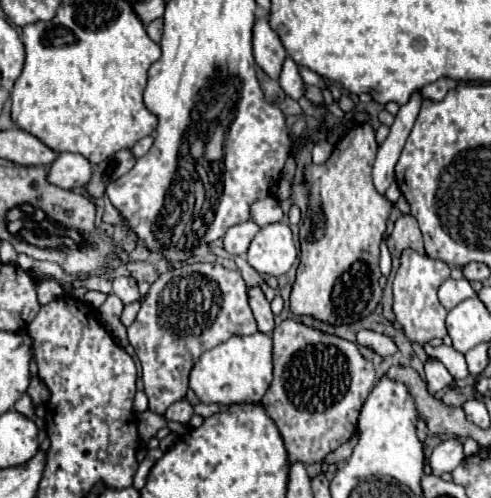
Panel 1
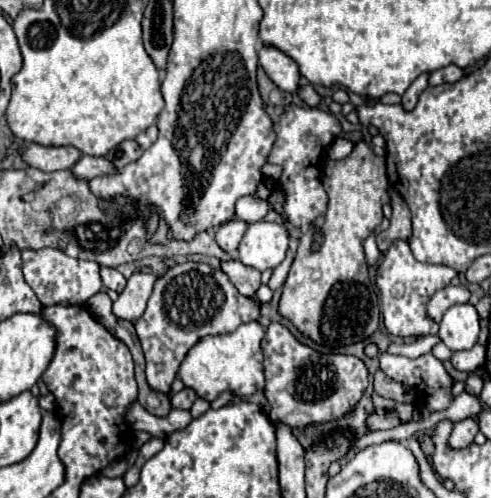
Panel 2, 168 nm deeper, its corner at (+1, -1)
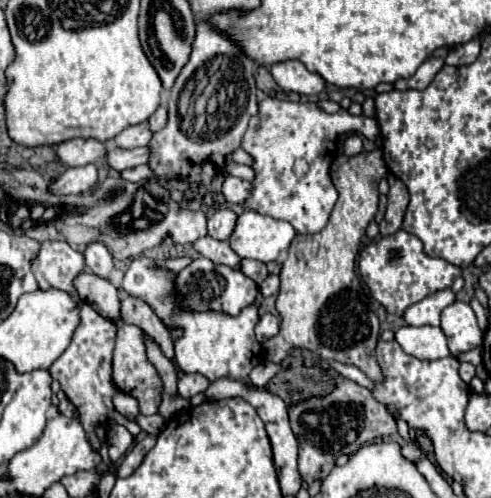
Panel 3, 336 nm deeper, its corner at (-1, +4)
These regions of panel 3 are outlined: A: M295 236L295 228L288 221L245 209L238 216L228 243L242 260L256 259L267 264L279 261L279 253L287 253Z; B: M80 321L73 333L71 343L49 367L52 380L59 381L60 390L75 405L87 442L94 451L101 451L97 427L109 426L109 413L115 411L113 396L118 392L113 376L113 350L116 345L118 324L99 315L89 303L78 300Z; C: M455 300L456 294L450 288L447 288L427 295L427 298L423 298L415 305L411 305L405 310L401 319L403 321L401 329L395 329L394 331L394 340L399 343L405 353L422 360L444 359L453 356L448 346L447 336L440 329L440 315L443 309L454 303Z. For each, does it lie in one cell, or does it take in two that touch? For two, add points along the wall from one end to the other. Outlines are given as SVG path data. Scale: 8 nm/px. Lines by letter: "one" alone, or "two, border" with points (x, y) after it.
A: one
B: one
C: two, border (403, 323), (405, 322), (412, 326), (430, 325), (439, 327)

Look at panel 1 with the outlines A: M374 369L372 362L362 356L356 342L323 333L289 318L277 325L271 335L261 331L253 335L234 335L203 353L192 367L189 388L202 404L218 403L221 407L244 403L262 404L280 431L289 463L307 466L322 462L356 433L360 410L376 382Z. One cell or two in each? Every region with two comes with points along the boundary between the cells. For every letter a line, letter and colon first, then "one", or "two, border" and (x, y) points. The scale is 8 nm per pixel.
A: two, border (271, 335), (272, 380), (261, 398), (261, 403)

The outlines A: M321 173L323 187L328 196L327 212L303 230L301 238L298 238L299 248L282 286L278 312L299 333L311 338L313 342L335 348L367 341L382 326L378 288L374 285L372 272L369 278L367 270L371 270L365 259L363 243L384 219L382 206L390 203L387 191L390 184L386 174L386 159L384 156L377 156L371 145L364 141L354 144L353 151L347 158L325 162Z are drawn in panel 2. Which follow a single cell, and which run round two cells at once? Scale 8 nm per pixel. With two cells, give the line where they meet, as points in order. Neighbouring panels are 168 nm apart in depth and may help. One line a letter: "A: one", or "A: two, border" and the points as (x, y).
A: one

